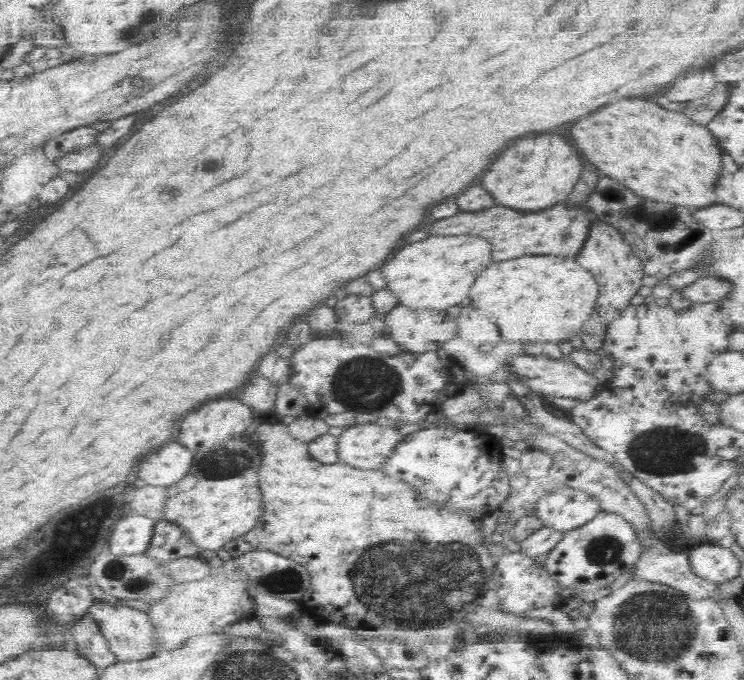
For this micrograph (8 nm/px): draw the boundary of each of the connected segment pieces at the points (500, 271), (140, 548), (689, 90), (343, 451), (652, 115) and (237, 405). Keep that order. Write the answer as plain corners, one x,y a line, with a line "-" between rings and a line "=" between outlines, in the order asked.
528,256
528,258
514,258
514,260
508,260
508,262
496,262
496,264
492,264
492,270
488,270
488,274
484,274
484,278
480,278
480,282
476,282
476,294
472,294
472,302
474,302
476,308
482,308
482,310
486,310
490,314
489,317
500,328
500,334
509,340
517,341
522,338
522,340
552,341
564,345
573,339
566,340
564,336
568,332
574,332
576,328
580,328
593,314
598,296
599,286
594,275
583,266
580,266
576,260
572,260
572,258
556,258
556,256
=
129,514
115,527
107,547
109,554
116,558
145,555
151,544
154,524
151,519
=
711,69
704,70
704,72
694,74
694,76
680,78
680,82
676,82
676,86
672,86
672,88
668,90
668,98
670,98
672,102
696,101
697,99
709,96
708,94
719,85
720,80
718,76
716,76
=
364,423
338,431
341,463
362,471
384,473
392,454
408,436
386,428
388,423
=
622,100
600,110
600,114
592,114
592,118
578,122
576,128
576,146
580,146
590,156
590,160
612,180
624,182
632,192
652,201
672,204
677,208
687,208
691,211
723,204
716,193
721,186
721,177
725,170
722,149
707,127
696,124
692,119
662,110
652,102
=
237,398
236,400
224,400
224,402
208,404
208,406
204,406
200,412
188,414
188,416
182,420
182,424
180,424
180,428
178,428
178,442
180,442
184,448
188,448
192,454
202,454
202,456
204,456
204,454
208,454
210,450
214,450
224,444
226,438
230,438
236,433
247,432
254,426
252,413
249,412
250,409
251,407

